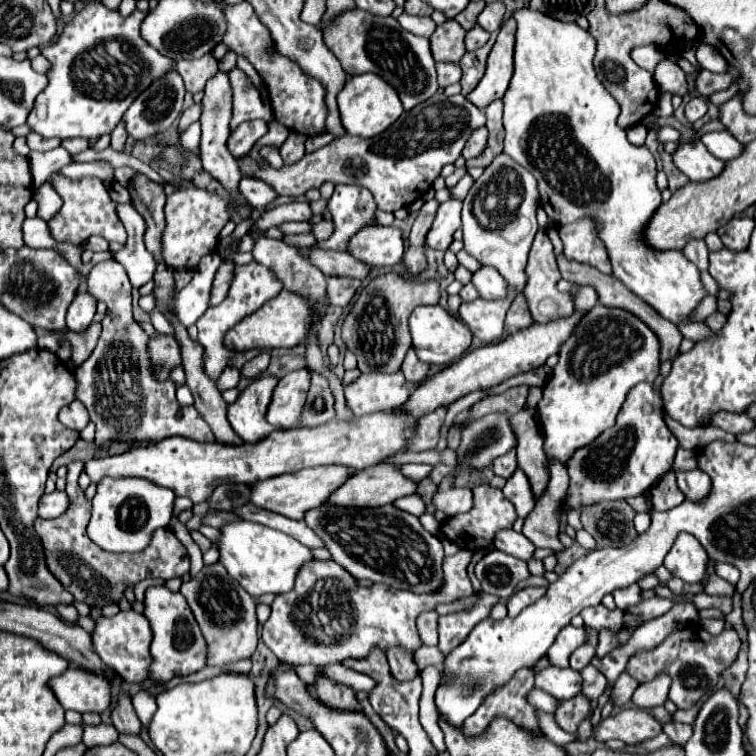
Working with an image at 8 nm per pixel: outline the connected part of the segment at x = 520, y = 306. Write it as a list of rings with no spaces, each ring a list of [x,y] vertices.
[[[518,296],[518,298],[514,298],[514,302],[506,314],[506,328],[508,330],[522,330],[528,326],[532,326],[532,316],[528,312],[524,296]]]

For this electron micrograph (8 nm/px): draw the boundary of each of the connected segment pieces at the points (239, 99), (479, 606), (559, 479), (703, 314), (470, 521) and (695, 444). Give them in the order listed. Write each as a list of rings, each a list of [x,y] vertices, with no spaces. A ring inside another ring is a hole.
[[[234,66],[230,70],[232,90],[234,90],[234,108],[232,108],[232,128],[236,128],[240,122],[252,120],[252,118],[263,119],[267,123],[274,120],[270,105],[264,104],[260,90],[252,84],[250,76]]]
[[[478,592],[478,594],[480,594],[480,600],[474,604],[472,610],[440,616],[440,620],[438,620],[438,630],[440,630],[438,648],[444,656],[448,656],[452,652],[452,648],[460,646],[464,642],[464,636],[468,636],[468,632],[472,632],[472,628],[480,620],[484,620],[490,614],[490,608],[498,602],[496,596],[488,596],[484,592]]]
[[[550,462],[550,480],[544,494],[536,500],[534,512],[524,520],[524,536],[530,538],[536,548],[552,548],[560,552],[564,546],[558,540],[560,522],[556,510],[562,504],[562,498],[568,490],[568,472],[562,462]]]
[[[710,296],[708,300],[704,300],[704,304],[700,304],[700,312],[696,312],[696,320],[704,320],[704,318],[708,318],[710,314],[714,314],[716,310],[718,310],[716,298]]]
[[[480,484],[480,486],[472,488],[472,494],[474,494],[474,506],[472,506],[472,510],[464,512],[464,514],[456,514],[456,516],[446,518],[440,524],[440,532],[450,542],[454,540],[454,544],[460,546],[462,550],[476,552],[476,550],[482,550],[482,548],[490,548],[492,542],[494,542],[496,532],[504,530],[504,528],[512,528],[512,524],[514,524],[514,520],[518,516],[514,512],[514,504],[502,496],[500,488],[494,488],[490,484]]]
[[[664,412],[664,422],[666,422],[668,430],[676,436],[678,444],[682,448],[688,448],[688,450],[698,450],[698,448],[710,444],[712,440],[723,440],[725,442],[736,441],[733,434],[724,432],[720,428],[714,428],[714,426],[704,426],[704,428],[688,428],[688,426],[682,426],[680,422],[672,420],[666,412]]]

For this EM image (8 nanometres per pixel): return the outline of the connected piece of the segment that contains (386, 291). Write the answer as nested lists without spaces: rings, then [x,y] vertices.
[[[398,272],[378,274],[362,288],[352,310],[342,322],[342,340],[356,354],[360,372],[396,372],[402,366],[402,372],[408,382],[420,384],[428,374],[428,364],[420,362],[416,352],[410,348],[412,338],[408,330],[408,318],[412,310],[420,304],[438,304],[440,302],[440,282],[438,280],[416,280],[402,276]]]

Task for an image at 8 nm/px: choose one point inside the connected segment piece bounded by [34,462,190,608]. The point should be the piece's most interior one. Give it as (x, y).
(93, 576)

